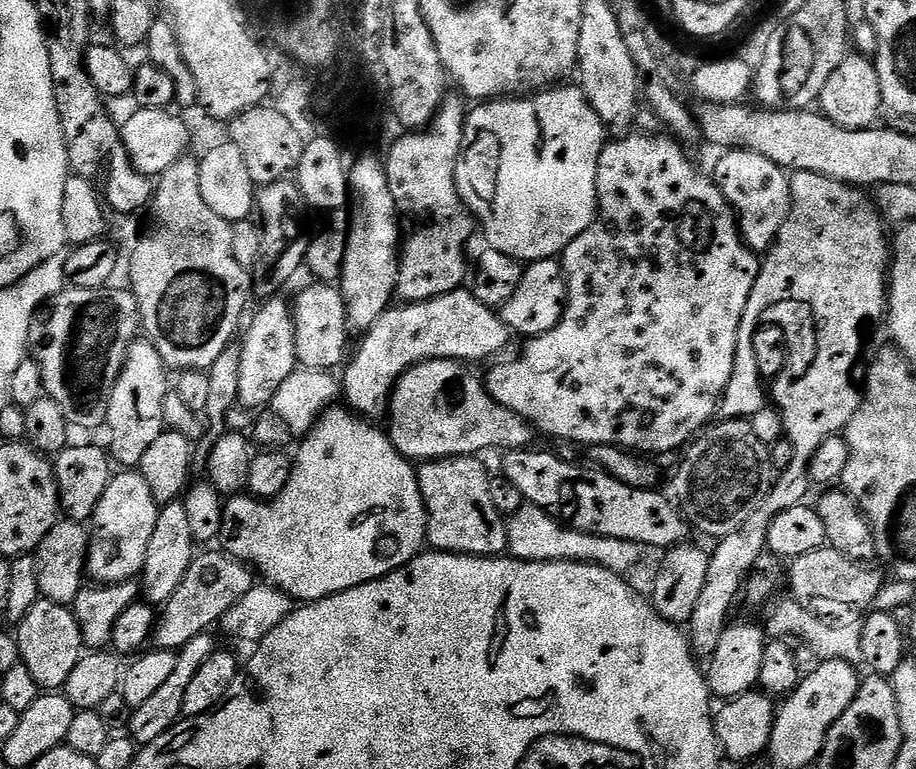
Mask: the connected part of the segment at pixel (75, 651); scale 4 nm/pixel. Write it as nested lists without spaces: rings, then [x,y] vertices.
[[[43,598],[36,603],[34,610],[30,610],[30,614],[26,614],[26,618],[22,618],[20,624],[15,625],[14,635],[20,651],[20,663],[30,670],[40,690],[63,689],[66,678],[70,678],[74,666],[78,666],[86,652],[82,630],[71,607]]]

